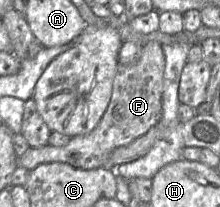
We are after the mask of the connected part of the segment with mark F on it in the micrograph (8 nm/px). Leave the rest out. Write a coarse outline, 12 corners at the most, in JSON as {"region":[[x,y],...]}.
{"region":[[161,44],[118,63],[110,102],[91,132],[30,147],[18,166],[106,167],[162,116]]}

